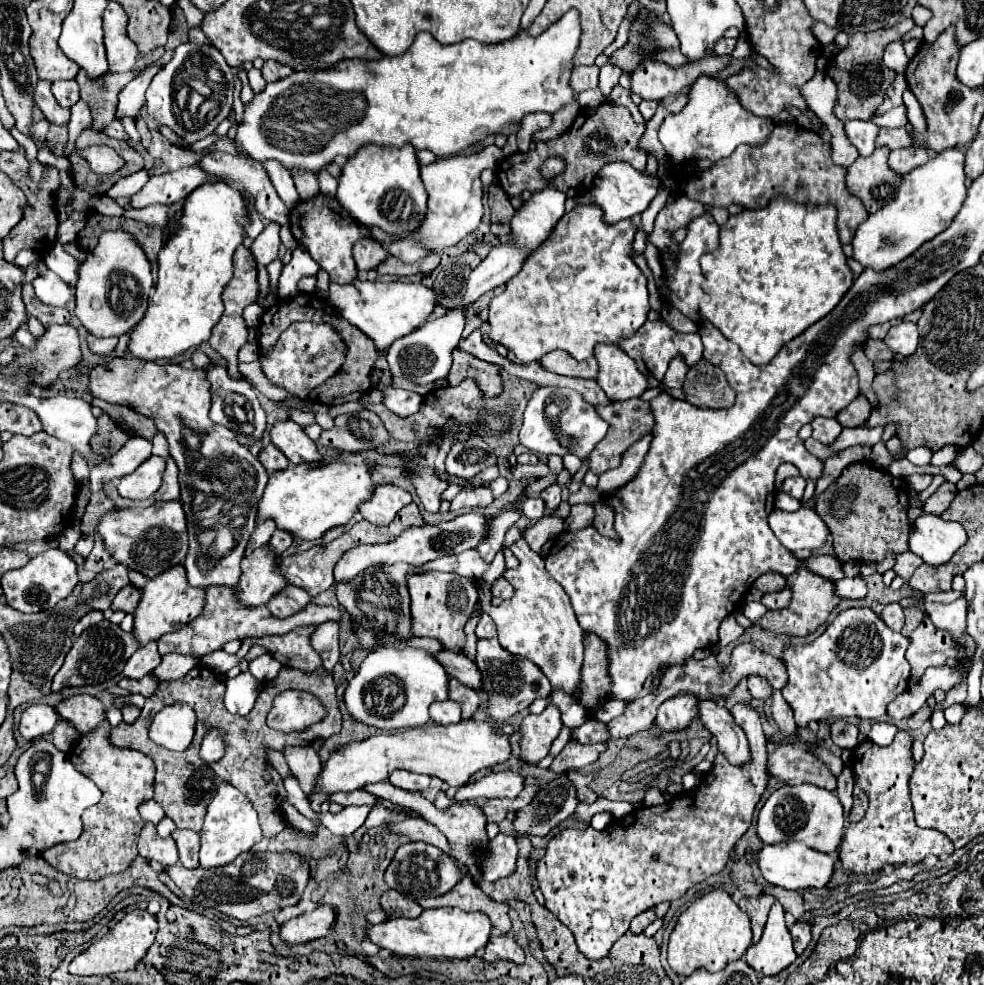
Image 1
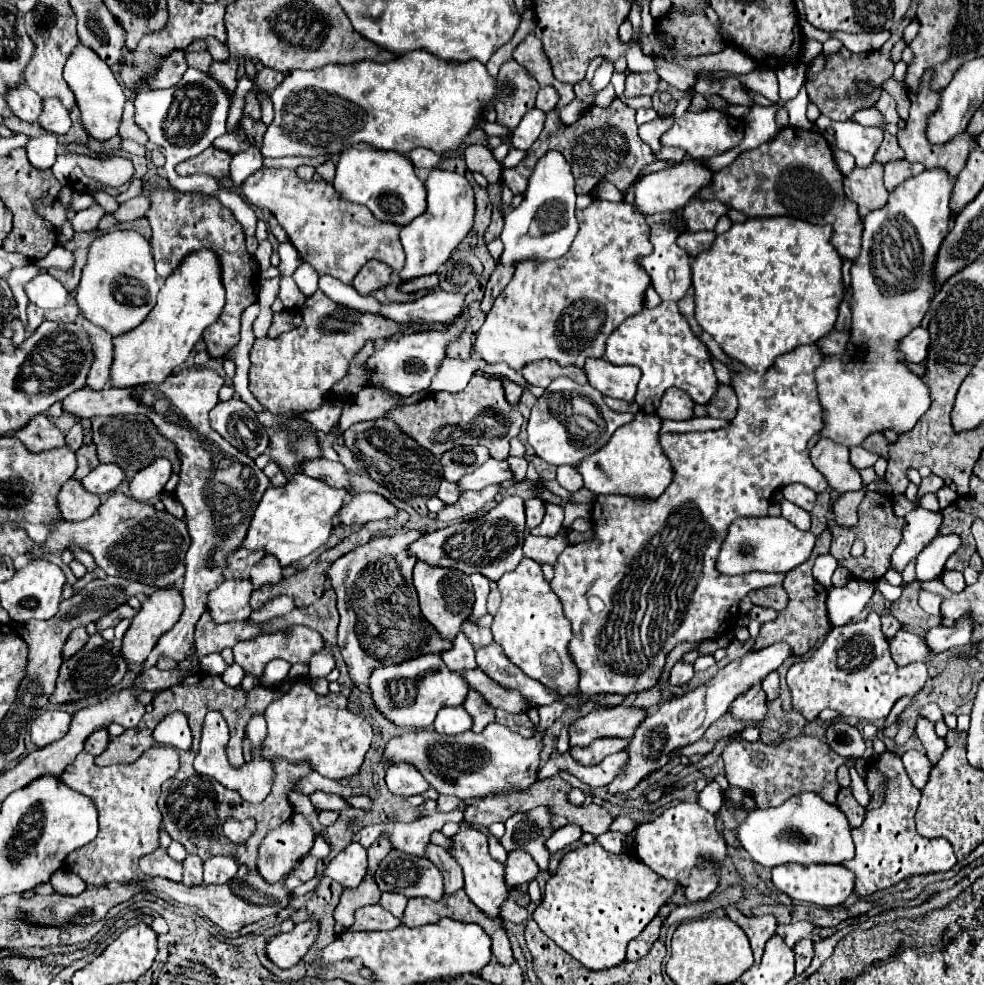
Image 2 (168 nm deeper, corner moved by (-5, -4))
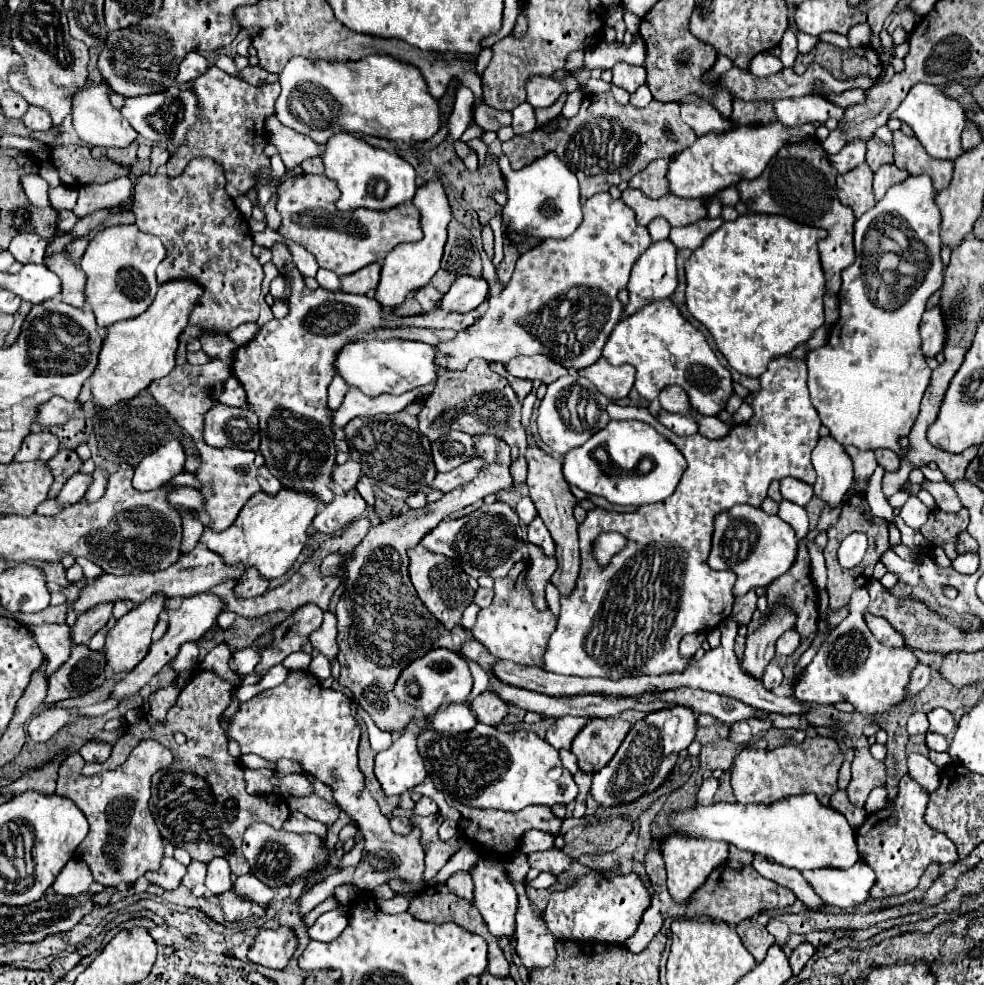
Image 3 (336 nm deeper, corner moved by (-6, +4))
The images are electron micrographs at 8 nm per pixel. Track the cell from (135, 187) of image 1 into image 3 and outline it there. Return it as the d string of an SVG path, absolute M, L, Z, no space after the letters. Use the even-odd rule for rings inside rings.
M127 176L123 178L115 178L107 184L89 184L89 186L81 186L79 188L79 200L73 208L75 216L83 218L89 216L95 210L101 208L111 208L115 204L125 202L133 192L133 184Z

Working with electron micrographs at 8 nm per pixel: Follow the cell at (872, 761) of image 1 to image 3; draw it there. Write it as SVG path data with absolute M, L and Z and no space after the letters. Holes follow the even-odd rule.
M909 776L899 780L897 796L881 810L871 812L861 828L855 832L857 850L865 864L875 872L875 884L869 890L871 898L893 896L909 892L917 886L921 874L931 862L937 864L955 864L959 860L955 844L941 832L935 832L927 826L923 814L927 808L929 794Z

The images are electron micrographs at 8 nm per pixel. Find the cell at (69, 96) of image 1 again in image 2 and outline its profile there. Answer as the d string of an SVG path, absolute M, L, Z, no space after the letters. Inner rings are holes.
M44 100L42 114L38 118L38 124L54 134L66 134L70 130L70 116L64 106L60 106L60 100Z

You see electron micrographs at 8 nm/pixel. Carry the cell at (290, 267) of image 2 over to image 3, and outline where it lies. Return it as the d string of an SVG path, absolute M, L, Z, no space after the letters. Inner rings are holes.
M277 242L271 248L273 252L273 264L277 270L291 278L291 296L289 296L289 314L281 320L271 320L265 324L259 334L245 346L241 346L235 352L233 362L233 374L241 382L241 386L247 392L247 402L251 404L251 410L259 416L259 428L261 428L261 454L265 458L265 464L269 466L271 474L279 478L279 482L285 488L293 488L299 492L313 492L317 494L325 504L333 500L333 492L329 490L331 482L331 468L335 464L335 446L333 446L333 432L331 432L331 420L329 420L329 406L327 406L327 386L331 384L337 370L333 368L333 360L337 358L337 352L345 344L351 344L359 334L369 334L377 328L401 328L401 326L421 326L421 328L451 328L451 330L465 330L479 318L479 312L445 312L435 308L433 312L423 312L415 316L395 316L381 312L375 298L359 296L359 294L345 294L345 292L329 292L323 288L311 290L303 282L303 274L297 270L292 261L291 250Z

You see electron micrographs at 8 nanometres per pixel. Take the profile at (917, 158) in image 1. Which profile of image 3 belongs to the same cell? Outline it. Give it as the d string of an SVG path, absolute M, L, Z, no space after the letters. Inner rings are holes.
M883 164L877 172L875 172L875 180L873 180L873 192L875 198L881 200L887 192L887 188L891 188L893 184L903 182L905 178L909 178L909 172L897 168L895 164Z

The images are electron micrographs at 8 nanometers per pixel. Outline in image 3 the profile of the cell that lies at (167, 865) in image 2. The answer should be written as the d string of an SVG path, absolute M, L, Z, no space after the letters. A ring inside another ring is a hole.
M163 858L161 860L161 868L157 872L145 872L145 878L151 882L151 884L157 884L165 890L173 890L179 886L181 878L185 876L187 868L183 864L179 864L175 858Z

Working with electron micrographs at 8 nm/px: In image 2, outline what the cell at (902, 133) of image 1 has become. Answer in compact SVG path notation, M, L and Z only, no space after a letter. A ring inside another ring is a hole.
M884 134L884 140L882 140L878 152L874 154L874 160L880 164L886 164L892 160L902 160L902 158L904 158L904 152L900 152L900 148L896 144L896 136Z

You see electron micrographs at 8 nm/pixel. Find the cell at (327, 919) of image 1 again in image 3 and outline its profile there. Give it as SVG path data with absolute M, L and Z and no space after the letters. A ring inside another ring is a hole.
M279 926L271 930L261 930L255 938L255 944L249 950L249 960L269 968L285 968L297 950L297 936L291 928Z

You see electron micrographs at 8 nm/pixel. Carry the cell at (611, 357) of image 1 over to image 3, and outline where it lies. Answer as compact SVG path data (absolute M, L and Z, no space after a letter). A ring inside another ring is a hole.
M605 358L597 360L597 364L591 364L589 368L579 370L581 376L589 378L599 392L603 392L609 400L615 398L625 398L635 382L635 372L633 366L623 364L623 366L613 366Z

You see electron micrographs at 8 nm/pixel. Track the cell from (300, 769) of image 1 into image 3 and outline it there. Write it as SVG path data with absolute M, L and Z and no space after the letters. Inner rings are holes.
M251 824L243 836L243 854L251 866L251 872L267 886L279 888L283 884L293 884L299 878L309 876L309 872L321 864L327 864L327 852L323 840L315 834L295 834L285 830L275 830L269 824Z

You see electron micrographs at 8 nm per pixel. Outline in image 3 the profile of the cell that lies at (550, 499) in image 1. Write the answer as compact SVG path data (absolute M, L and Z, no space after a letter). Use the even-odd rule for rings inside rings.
M535 516L535 520L529 524L529 536L527 536L527 540L537 544L537 546L541 546L547 556L555 554L555 542L553 542L549 530L545 528L545 522L541 520L541 516Z

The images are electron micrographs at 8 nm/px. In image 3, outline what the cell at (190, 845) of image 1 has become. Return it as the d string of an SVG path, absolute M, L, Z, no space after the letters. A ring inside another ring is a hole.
M193 860L189 866L187 866L187 876L183 878L183 884L187 888L193 888L195 884L203 884L205 882L205 864L201 864L199 860Z

